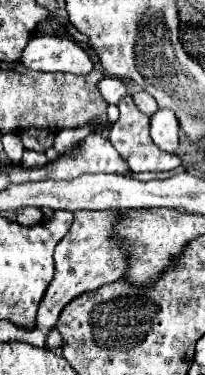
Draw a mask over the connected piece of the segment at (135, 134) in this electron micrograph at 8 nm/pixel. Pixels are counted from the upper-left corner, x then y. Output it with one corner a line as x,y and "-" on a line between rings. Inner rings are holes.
124,97
120,103
120,119
114,123
114,127
110,127
108,131
108,139
110,143
114,143
116,151
120,153
120,157
124,157
124,161
130,165
132,171
140,173
140,171
170,171
174,167
180,165
180,157
176,155
168,155
168,153
162,153
150,139
150,133
148,133
148,123
150,123
150,117
146,117
144,113
138,111
138,107
132,103
132,97

